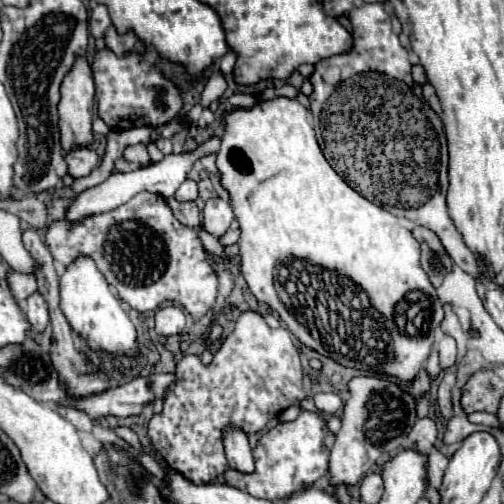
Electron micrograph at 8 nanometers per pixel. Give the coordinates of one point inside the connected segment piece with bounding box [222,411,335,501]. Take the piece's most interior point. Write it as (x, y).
(291, 456)

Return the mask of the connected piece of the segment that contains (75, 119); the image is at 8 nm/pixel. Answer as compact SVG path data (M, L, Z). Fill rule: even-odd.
M78 57L74 61L74 67L70 69L70 73L64 77L62 87L60 87L62 99L58 103L58 113L60 113L60 141L64 151L70 151L74 147L84 147L88 143L92 143L92 111L94 111L94 77L92 77L92 69L90 63L86 61L86 57Z

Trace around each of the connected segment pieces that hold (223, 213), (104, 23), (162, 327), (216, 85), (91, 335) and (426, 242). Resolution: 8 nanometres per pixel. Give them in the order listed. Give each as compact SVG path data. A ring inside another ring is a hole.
M220 197L206 201L206 207L204 207L202 213L204 213L202 225L214 237L222 237L228 231L232 219L234 219L230 203L224 201L224 199L220 199Z
M96 5L92 9L92 17L90 17L90 33L94 37L102 37L104 31L112 25L110 21L110 13L108 13L108 7L106 5Z
M166 305L156 311L156 333L158 335L180 335L186 327L186 315L176 305Z
M212 73L212 77L206 83L206 89L202 93L202 105L208 107L214 99L218 99L226 91L226 79L222 73Z
M80 255L70 265L66 265L64 275L60 277L60 307L72 325L74 331L78 331L90 347L112 351L116 355L136 355L136 329L130 323L124 307L120 301L112 295L106 279L102 277L100 269L96 267L92 257Z
M414 227L412 235L420 243L420 265L422 265L422 269L426 271L430 283L434 287L440 287L444 277L452 271L452 259L448 257L448 253L442 247L436 233L432 233L430 229Z

